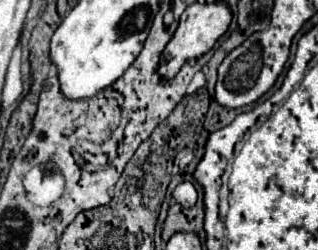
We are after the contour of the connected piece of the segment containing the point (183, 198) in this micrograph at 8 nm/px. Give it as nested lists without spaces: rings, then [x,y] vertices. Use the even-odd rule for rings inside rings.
[[[182,182],[182,184],[178,184],[178,186],[174,188],[172,198],[174,198],[180,206],[184,206],[184,208],[192,208],[192,206],[196,204],[196,200],[198,200],[198,192],[196,192],[196,188],[194,188],[190,182]]]

